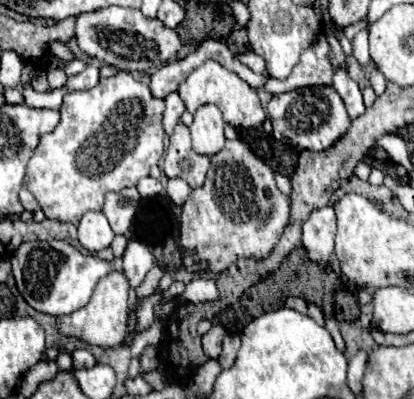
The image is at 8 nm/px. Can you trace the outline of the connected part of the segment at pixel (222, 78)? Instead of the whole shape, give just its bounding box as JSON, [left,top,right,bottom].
[178,61,266,129]

